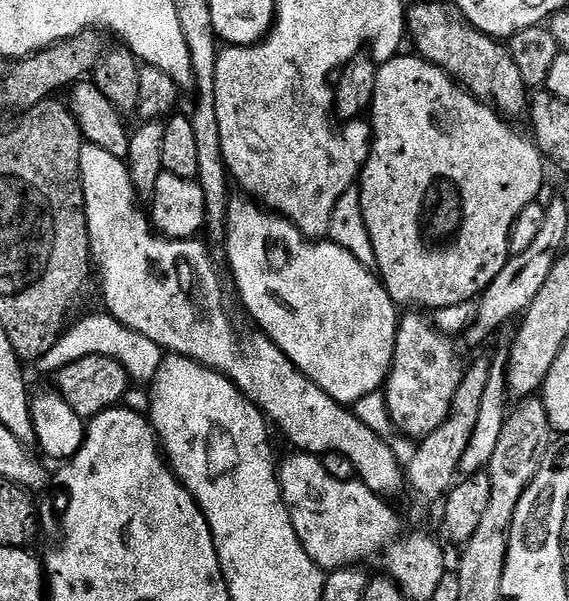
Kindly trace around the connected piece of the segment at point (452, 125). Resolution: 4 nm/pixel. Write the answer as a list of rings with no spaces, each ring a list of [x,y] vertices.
[[[400,56],[389,57],[392,59],[385,66],[381,65],[377,72],[377,86],[374,88],[370,107],[372,151],[368,153],[368,163],[364,166],[364,171],[360,173],[358,189],[362,200],[362,216],[366,220],[366,232],[370,232],[370,244],[374,244],[376,270],[380,281],[388,289],[388,295],[392,297],[397,307],[423,308],[425,311],[433,312],[446,308],[448,305],[460,304],[462,301],[479,299],[484,289],[494,280],[494,276],[502,272],[502,268],[508,263],[510,257],[508,237],[518,212],[522,212],[522,208],[526,208],[531,202],[541,197],[539,194],[544,186],[546,159],[531,137],[523,138],[512,127],[515,125],[505,121],[491,106],[478,101],[442,68],[438,68],[432,62],[427,62],[419,56],[396,57]]]

